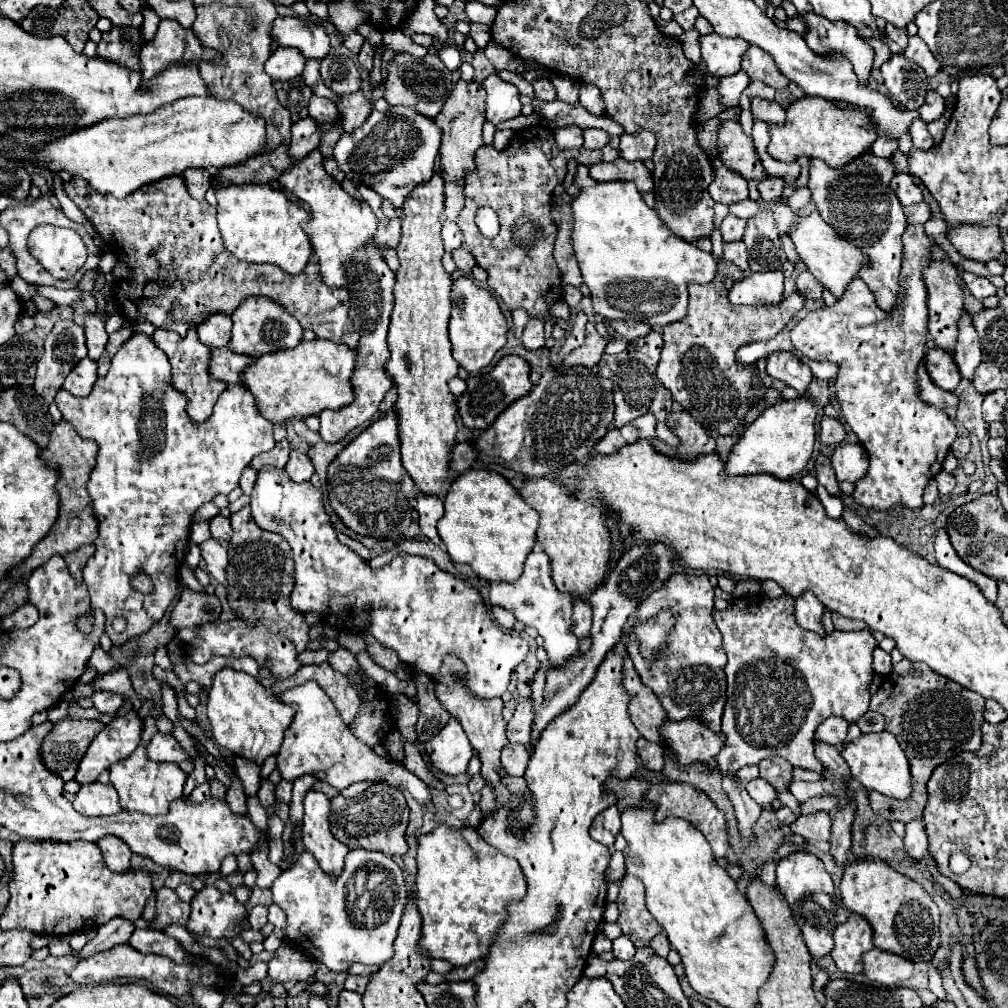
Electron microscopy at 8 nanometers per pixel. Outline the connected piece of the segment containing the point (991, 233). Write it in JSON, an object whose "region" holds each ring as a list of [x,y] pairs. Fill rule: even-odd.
{"region":[[[954,226],[948,228],[948,240],[968,260],[996,260],[1004,252],[998,226]]]}

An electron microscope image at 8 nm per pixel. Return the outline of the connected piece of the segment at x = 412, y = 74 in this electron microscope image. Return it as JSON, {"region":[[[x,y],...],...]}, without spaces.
{"region":[[[396,54],[394,60],[388,64],[388,82],[384,86],[384,98],[390,106],[402,104],[418,110],[420,114],[434,118],[446,98],[450,96],[454,84],[452,84],[452,72],[438,60],[438,58],[416,58],[412,54]]]}

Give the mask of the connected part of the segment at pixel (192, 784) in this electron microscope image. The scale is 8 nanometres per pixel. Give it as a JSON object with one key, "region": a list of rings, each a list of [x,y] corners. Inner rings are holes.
{"region":[[[200,756],[196,762],[194,762],[194,772],[188,776],[188,780],[186,780],[186,786],[184,786],[184,794],[186,796],[190,796],[190,792],[196,788],[196,786],[200,786],[200,784],[204,784],[208,778],[206,778],[206,774],[204,774],[204,766],[206,766],[206,762],[204,762],[204,756]]]}

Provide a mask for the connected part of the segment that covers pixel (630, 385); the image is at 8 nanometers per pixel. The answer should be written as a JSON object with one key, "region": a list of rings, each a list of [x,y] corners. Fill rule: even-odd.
{"region":[[[650,332],[646,338],[630,342],[628,352],[624,354],[626,358],[604,354],[598,364],[598,372],[600,372],[600,376],[610,378],[614,384],[612,392],[614,392],[614,406],[616,406],[616,410],[614,410],[614,426],[616,428],[622,428],[630,420],[634,420],[646,412],[652,412],[658,420],[658,424],[656,424],[658,438],[664,440],[668,446],[674,446],[678,440],[674,434],[670,434],[670,428],[666,426],[666,418],[672,412],[672,396],[656,376],[660,350],[662,350],[662,336],[658,332]]]}

